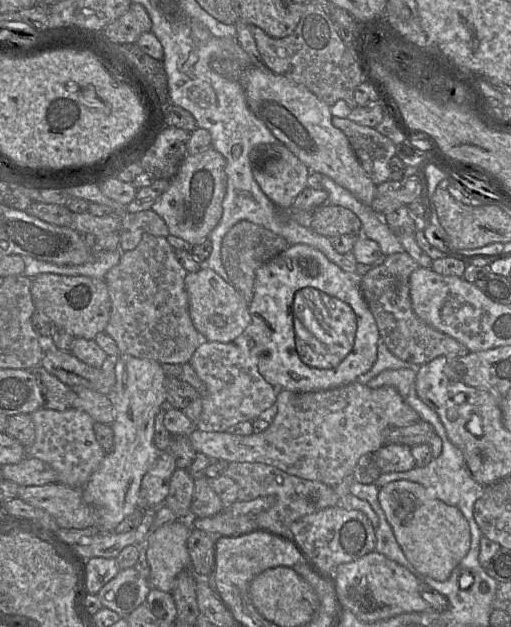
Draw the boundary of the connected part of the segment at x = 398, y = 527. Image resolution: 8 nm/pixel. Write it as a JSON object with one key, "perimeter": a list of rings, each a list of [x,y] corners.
{"perimeter":[[[408,480],[392,481],[381,487],[378,500],[397,543],[416,572],[446,581],[471,545],[470,527],[462,512],[433,498],[421,484]]]}

